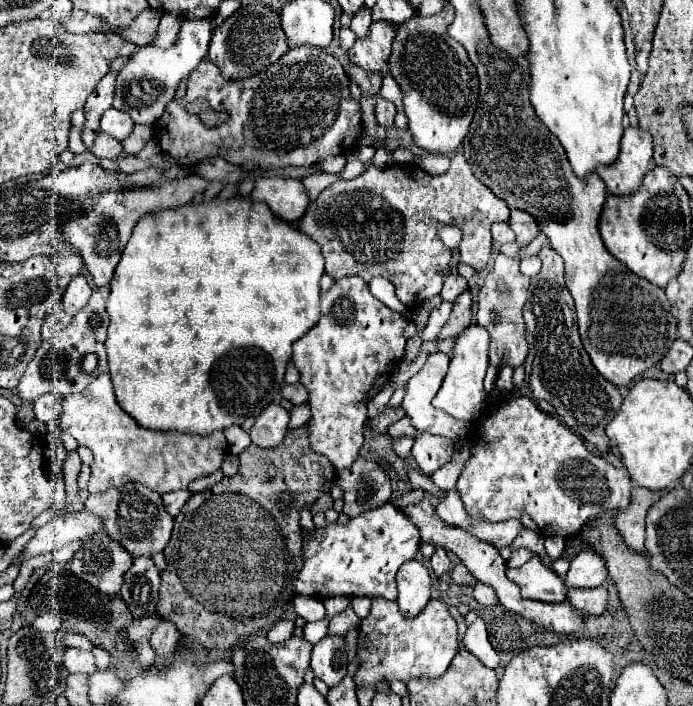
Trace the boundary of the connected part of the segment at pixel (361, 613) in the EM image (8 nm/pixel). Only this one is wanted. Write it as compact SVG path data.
M352 597L352 609L360 619L364 619L370 613L370 597Z

